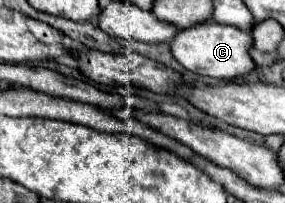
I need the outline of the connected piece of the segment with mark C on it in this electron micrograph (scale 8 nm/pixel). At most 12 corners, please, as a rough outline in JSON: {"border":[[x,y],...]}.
{"border":[[218,22],[170,42],[190,72],[234,80],[250,74],[252,34]]}

